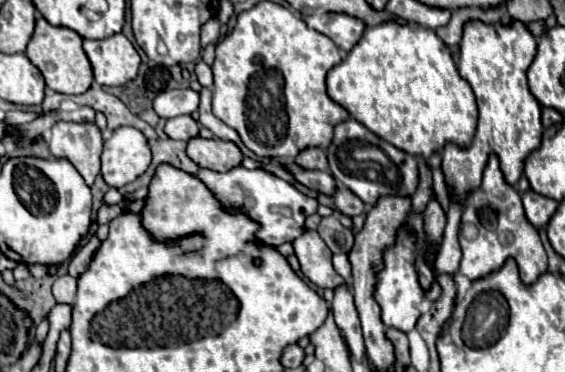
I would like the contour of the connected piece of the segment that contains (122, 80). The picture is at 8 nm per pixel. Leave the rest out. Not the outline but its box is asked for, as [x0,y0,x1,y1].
[83,34,141,86]

